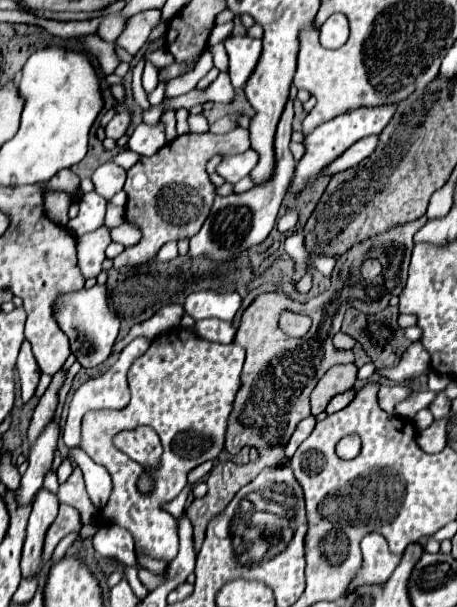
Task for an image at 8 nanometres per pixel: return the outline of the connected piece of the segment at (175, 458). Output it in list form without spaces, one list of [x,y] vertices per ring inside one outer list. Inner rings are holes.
[[[175,327],[163,335],[159,335],[151,347],[147,349],[145,355],[141,355],[129,369],[127,381],[131,389],[131,401],[123,409],[99,409],[99,411],[89,411],[83,417],[81,425],[81,449],[99,465],[109,469],[109,475],[113,479],[113,491],[109,501],[99,509],[99,521],[105,525],[119,525],[127,529],[133,539],[135,539],[135,549],[149,559],[161,559],[171,563],[177,557],[179,551],[179,533],[177,520],[168,512],[162,509],[162,505],[173,501],[181,489],[187,485],[187,473],[195,469],[197,465],[215,459],[219,451],[223,449],[225,441],[225,427],[227,427],[227,417],[231,413],[231,403],[233,397],[239,389],[239,375],[245,359],[245,349],[239,345],[219,345],[211,343],[207,339],[197,337],[191,329]],[[139,425],[149,425],[157,431],[161,437],[163,445],[163,455],[159,461],[159,467],[153,471],[147,471],[141,463],[133,461],[131,457],[125,457],[123,451],[119,451],[113,445],[115,433],[121,429],[135,429]],[[141,475],[147,475],[153,481],[153,489],[149,493],[141,493],[137,489],[137,481]]]

